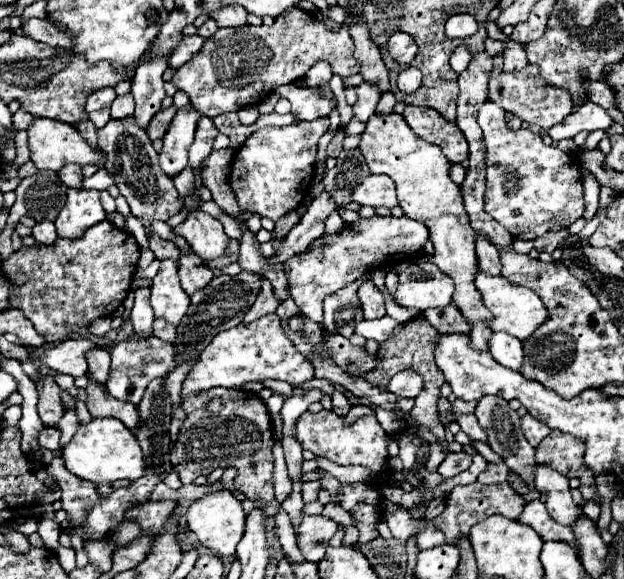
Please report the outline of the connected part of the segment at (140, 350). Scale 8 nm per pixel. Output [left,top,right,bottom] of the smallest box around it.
[107,335,175,403]

